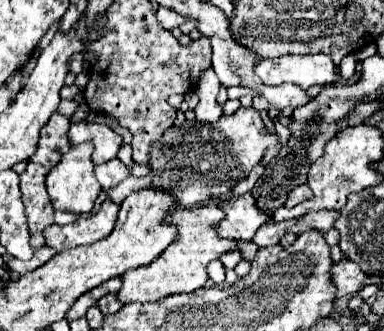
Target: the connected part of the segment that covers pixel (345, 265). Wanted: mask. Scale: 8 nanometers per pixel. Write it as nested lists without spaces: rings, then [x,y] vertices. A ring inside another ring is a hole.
[[[342,260],[334,264],[334,284],[338,284],[338,296],[354,296],[364,280],[368,278],[366,272],[360,270],[360,266],[352,260]]]

